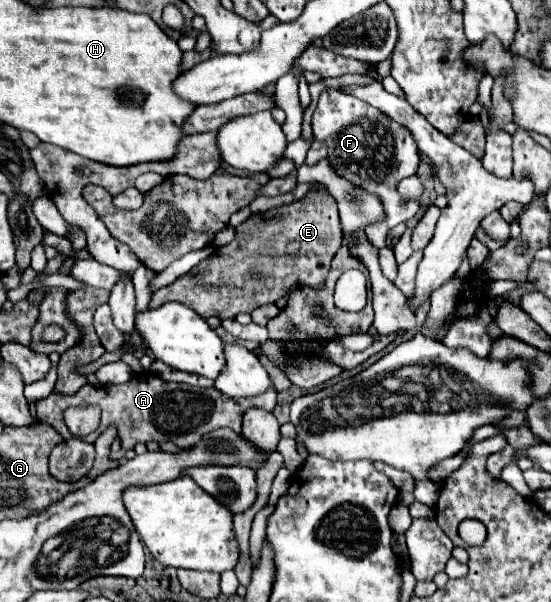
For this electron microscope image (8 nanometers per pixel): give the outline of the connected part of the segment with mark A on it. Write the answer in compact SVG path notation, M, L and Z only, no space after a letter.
M142 372L134 378L130 378L122 386L98 386L96 388L92 384L86 384L72 396L52 390L50 396L36 402L36 414L38 414L40 422L50 424L52 428L56 428L56 432L62 434L64 440L68 440L74 434L66 426L62 426L62 412L70 406L96 404L102 410L102 420L100 420L100 426L96 428L96 432L88 434L84 440L94 442L110 424L114 424L118 428L121 454L124 454L130 448L134 448L134 444L148 442L148 440L154 440L154 442L172 440L178 448L190 448L192 444L196 444L196 440L200 440L200 436L204 436L206 432L212 432L216 428L222 428L222 426L228 426L228 428L240 432L242 414L250 406L274 410L276 396L278 396L278 392L272 386L266 392L252 396L252 398L230 398L230 396L224 396L222 392L218 392L216 388L198 388L198 386L180 384L180 382L164 382L160 376L154 376L152 372Z

